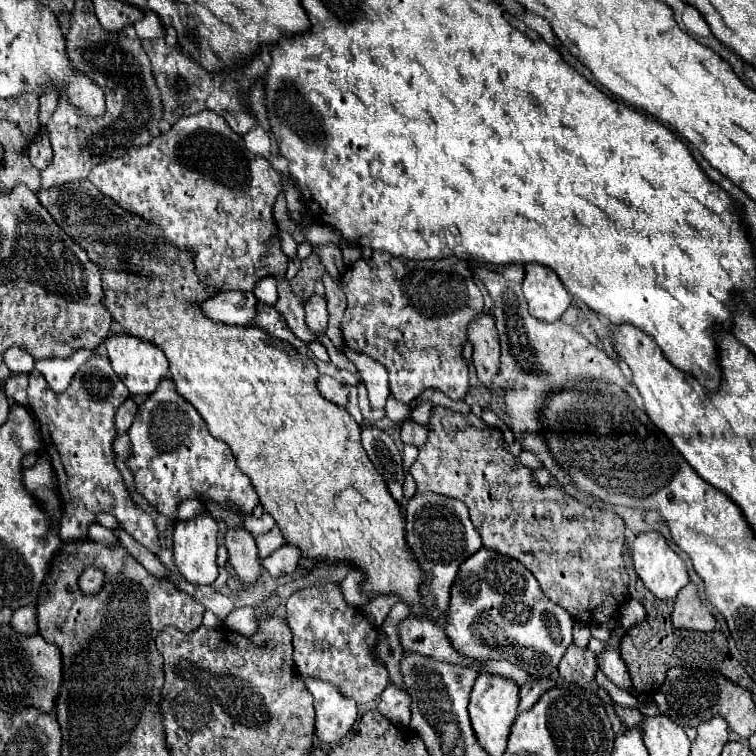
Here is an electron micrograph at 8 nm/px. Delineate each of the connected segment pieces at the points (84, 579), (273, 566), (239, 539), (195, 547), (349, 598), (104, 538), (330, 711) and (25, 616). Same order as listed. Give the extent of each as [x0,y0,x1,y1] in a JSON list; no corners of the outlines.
[[78,568,102,594],[262,544,300,578],[226,530,262,586],[174,516,218,586],[340,568,368,608],[88,524,116,544],[306,680,356,744],[10,606,36,634]]

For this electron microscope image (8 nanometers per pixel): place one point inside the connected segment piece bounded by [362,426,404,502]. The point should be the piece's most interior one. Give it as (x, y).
(380, 448)

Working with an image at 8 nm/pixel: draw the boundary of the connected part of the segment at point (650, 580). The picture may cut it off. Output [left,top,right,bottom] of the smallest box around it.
[632,532,688,600]

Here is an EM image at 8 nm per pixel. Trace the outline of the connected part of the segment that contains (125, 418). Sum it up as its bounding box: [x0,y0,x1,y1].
[116,398,136,434]

